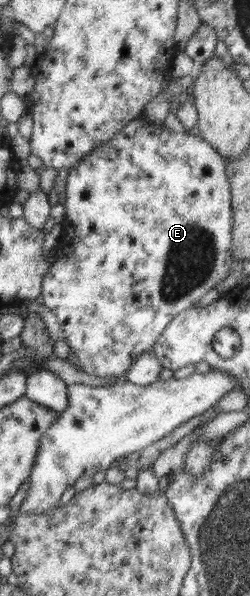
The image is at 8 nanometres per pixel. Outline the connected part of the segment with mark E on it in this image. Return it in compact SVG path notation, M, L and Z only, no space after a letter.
M142 112L119 130L117 135L98 145L88 156L81 158L80 164L70 170L70 176L66 180L66 192L59 205L63 208L63 218L66 220L62 224L64 234L59 236L60 256L49 265L48 272L44 275L39 301L56 315L70 349L68 362L72 366L95 377L121 378L140 354L152 350L153 344L174 316L197 304L217 282L225 280L231 269L234 261L231 251L233 212L225 160L214 146L202 137L190 135L187 130L176 133L165 124L159 125L150 121Z

